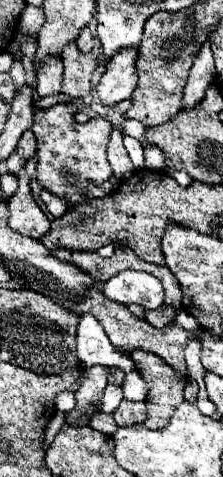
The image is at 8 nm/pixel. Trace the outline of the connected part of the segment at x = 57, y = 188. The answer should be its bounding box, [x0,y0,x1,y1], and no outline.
[30,104,112,206]

